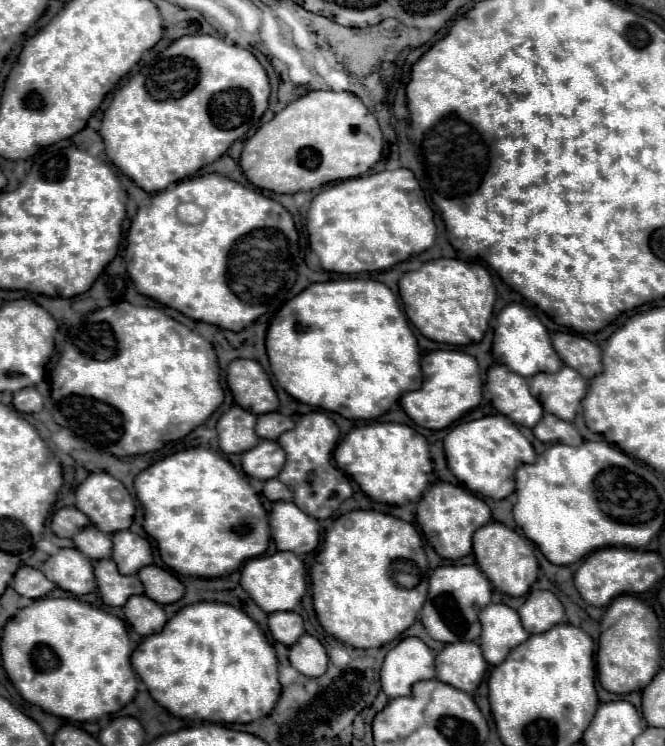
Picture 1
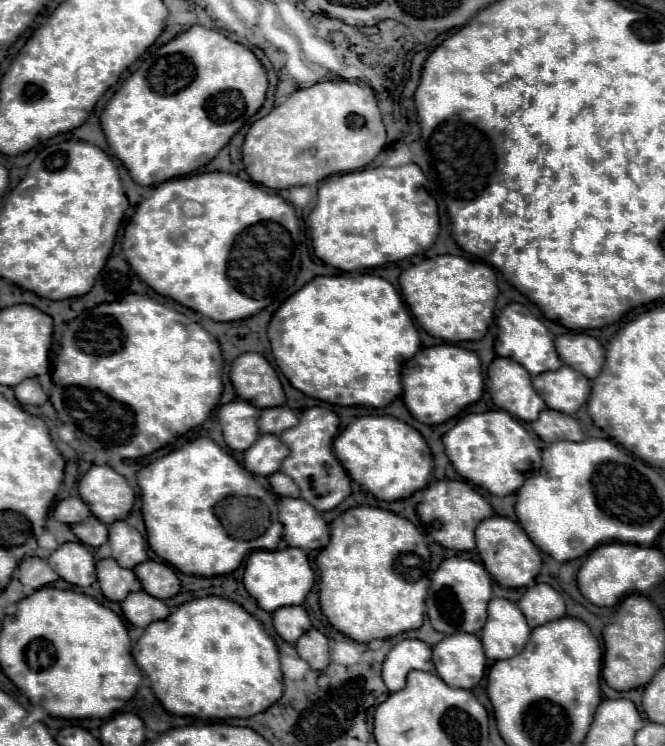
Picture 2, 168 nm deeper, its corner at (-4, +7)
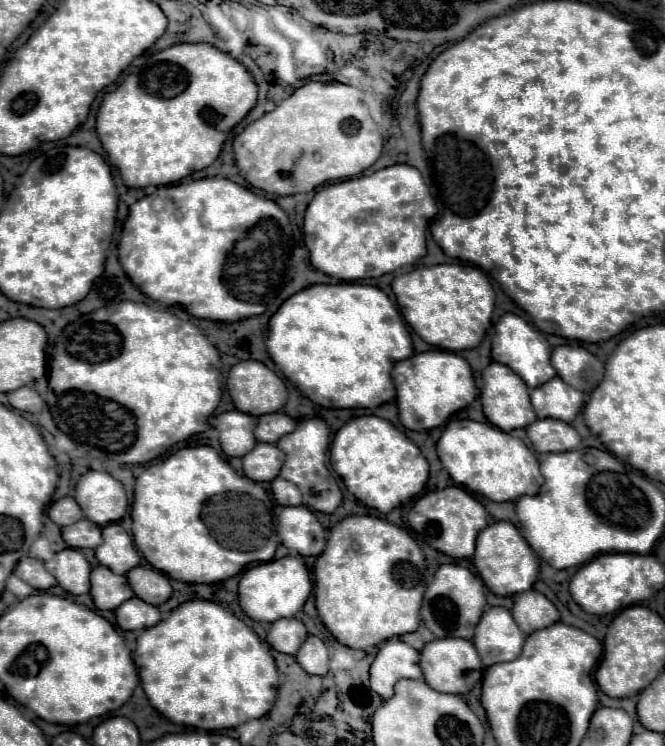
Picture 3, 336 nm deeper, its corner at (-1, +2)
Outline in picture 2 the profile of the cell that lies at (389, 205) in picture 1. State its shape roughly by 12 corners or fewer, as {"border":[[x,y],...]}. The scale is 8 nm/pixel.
{"border":[[414,163],[332,175],[308,217],[318,259],[370,269],[440,231]]}

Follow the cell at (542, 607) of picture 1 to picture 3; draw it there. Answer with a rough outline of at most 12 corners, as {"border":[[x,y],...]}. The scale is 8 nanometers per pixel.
{"border":[[541,592],[517,594],[511,612],[523,634],[559,622]]}

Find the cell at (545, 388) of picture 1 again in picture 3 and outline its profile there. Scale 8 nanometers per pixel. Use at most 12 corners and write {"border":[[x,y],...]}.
{"border":[[559,376],[531,390],[537,418],[573,422],[583,392]]}

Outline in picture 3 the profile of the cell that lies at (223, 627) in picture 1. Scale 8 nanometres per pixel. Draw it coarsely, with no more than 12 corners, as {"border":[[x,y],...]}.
{"border":[[189,600],[139,634],[149,704],[223,730],[275,702],[271,652]]}

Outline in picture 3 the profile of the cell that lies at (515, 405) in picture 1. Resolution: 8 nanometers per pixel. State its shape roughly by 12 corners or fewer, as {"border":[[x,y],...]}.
{"border":[[491,362],[481,404],[491,424],[511,432],[537,420],[529,388]]}

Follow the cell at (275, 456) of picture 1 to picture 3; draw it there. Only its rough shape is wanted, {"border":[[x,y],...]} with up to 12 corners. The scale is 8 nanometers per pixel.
{"border":[[259,442],[241,460],[247,478],[271,482],[285,456]]}

